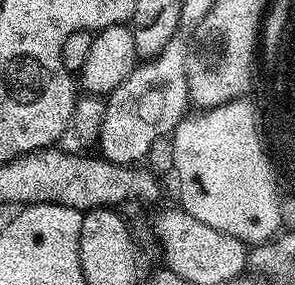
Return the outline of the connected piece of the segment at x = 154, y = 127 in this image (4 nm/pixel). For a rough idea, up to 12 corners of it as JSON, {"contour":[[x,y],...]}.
{"contour":[[177,36],[106,98],[99,157],[147,159],[190,110]]}

